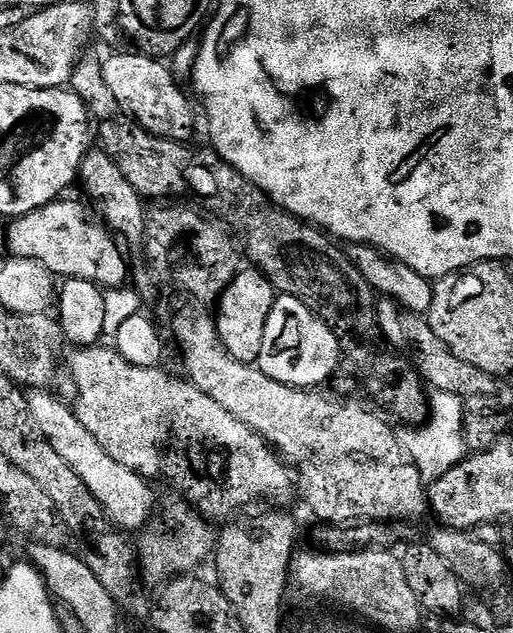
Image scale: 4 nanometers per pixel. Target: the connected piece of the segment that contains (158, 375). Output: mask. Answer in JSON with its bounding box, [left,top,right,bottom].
[68,346,295,522]

